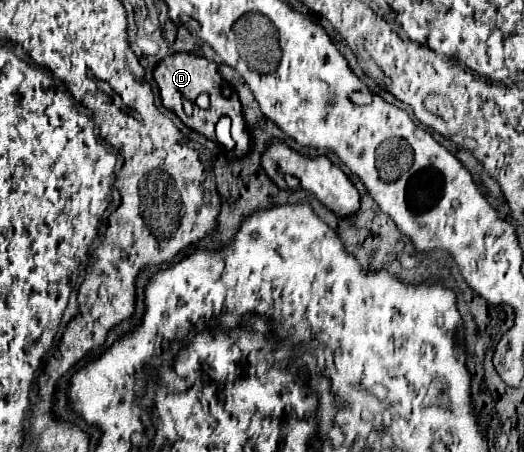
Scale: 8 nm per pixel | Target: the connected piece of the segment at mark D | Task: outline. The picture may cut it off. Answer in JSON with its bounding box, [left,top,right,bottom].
[154,53,252,159]

